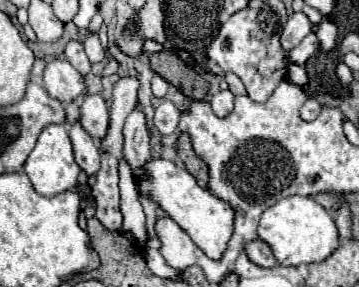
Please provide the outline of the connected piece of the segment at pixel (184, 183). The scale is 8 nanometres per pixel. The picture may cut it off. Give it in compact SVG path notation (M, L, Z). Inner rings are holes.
M153 159L151 163L145 165L149 179L137 181L137 189L141 195L153 199L179 227L187 231L187 235L193 239L193 243L211 259L219 261L225 255L227 243L233 233L233 221L235 221L235 211L233 207L213 195L209 189L199 187L195 177L177 163L165 161L165 159Z

